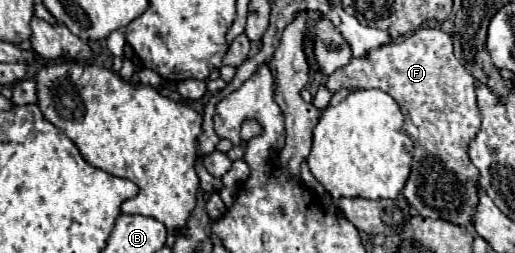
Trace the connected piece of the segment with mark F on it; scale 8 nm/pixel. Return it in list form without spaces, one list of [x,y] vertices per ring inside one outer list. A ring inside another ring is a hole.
[[[422,27],[412,37],[400,43],[392,43],[392,45],[370,51],[366,59],[354,57],[346,67],[338,69],[336,73],[328,77],[326,89],[332,93],[340,89],[348,89],[348,91],[382,89],[390,97],[394,97],[394,101],[402,109],[402,115],[406,117],[404,131],[408,133],[408,137],[414,141],[414,147],[416,147],[412,171],[410,171],[410,177],[406,181],[402,195],[406,197],[410,207],[414,207],[422,217],[444,219],[460,227],[472,227],[474,211],[478,207],[480,183],[478,183],[478,169],[472,165],[468,157],[468,143],[478,133],[482,115],[480,115],[480,107],[476,101],[476,81],[464,69],[464,65],[454,57],[450,33],[442,31],[440,27]]]

